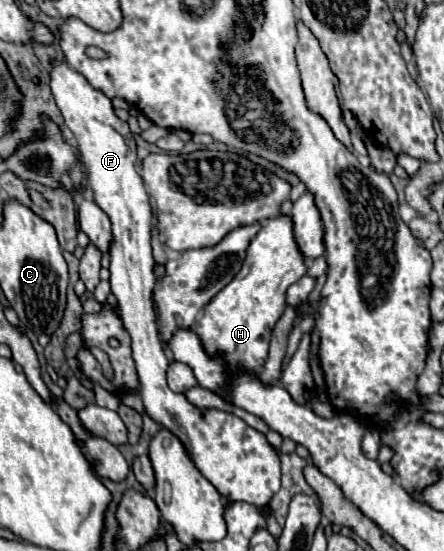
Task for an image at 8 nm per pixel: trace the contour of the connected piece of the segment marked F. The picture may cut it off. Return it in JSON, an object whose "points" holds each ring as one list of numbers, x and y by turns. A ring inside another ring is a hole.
{"points":[[54,62,50,86,66,126,74,132,80,144,80,162,86,168,94,202,106,212,112,224,112,248,108,248,110,286,116,296,124,328,132,336,132,358,140,376,140,396,146,414,154,422,168,428,184,444,196,468,226,500,240,500,258,508,266,508,272,496,280,490,280,458,278,452,268,444,266,436,230,412,216,408,196,408,184,394,174,394,166,384,168,358,158,336,152,302,152,292,156,286,156,274,152,272,156,262,150,248,152,208,144,182,134,168,136,144,128,122,114,114,108,96,92,88,82,74,64,62]]}

